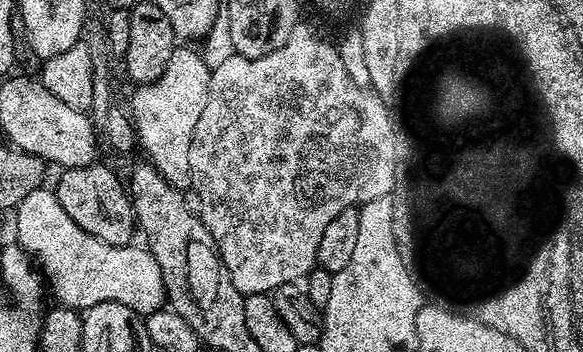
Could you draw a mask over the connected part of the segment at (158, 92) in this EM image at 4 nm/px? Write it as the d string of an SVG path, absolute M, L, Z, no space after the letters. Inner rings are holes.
M175 48L172 59L168 59L168 65L164 67L162 74L156 80L151 81L149 85L140 85L133 90L135 92L134 99L130 105L134 111L132 125L136 130L137 144L139 146L142 144L143 151L147 153L145 156L148 161L154 165L156 171L160 173L164 180L181 191L190 189L192 167L188 167L188 151L192 147L192 131L196 131L196 123L204 111L204 103L208 103L212 72L212 69L203 60L201 52L194 50L193 53L190 49L193 48Z

